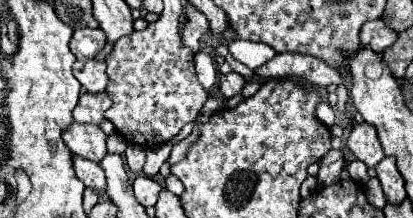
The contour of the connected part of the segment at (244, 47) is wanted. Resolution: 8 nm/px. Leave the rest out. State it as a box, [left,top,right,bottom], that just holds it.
[225,40,275,70]

